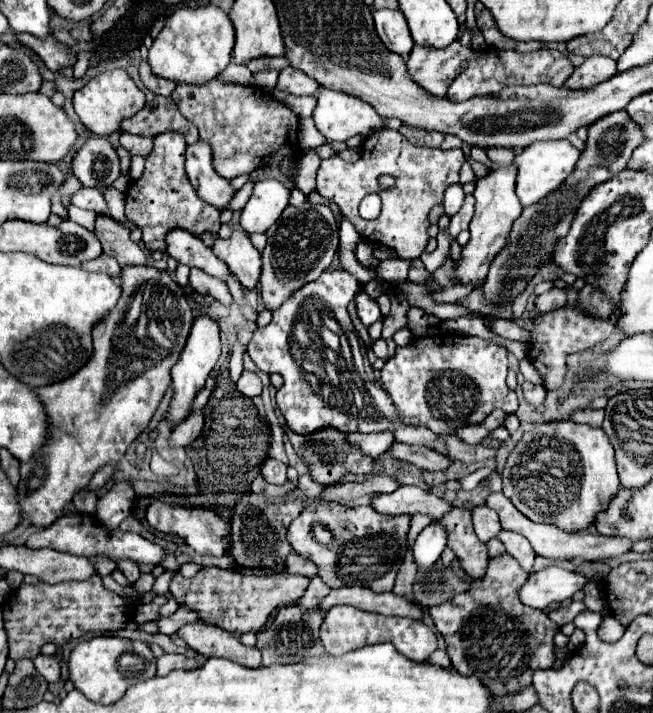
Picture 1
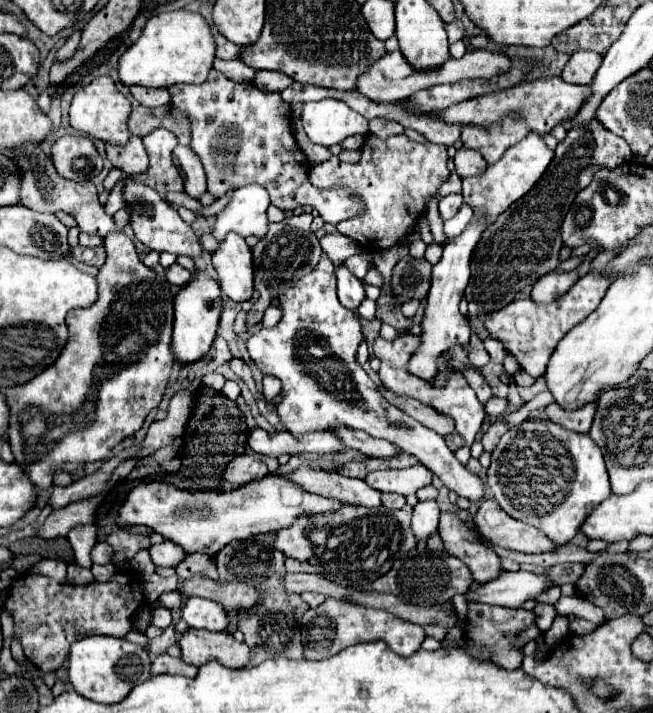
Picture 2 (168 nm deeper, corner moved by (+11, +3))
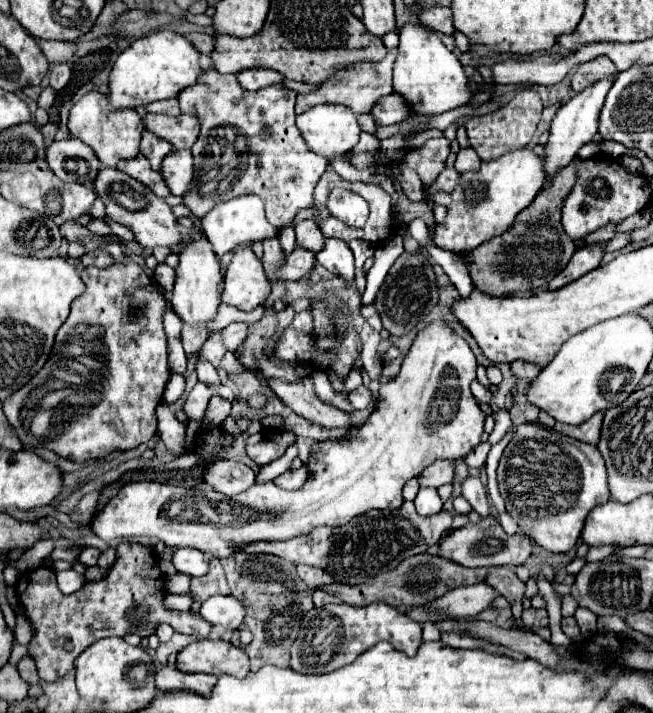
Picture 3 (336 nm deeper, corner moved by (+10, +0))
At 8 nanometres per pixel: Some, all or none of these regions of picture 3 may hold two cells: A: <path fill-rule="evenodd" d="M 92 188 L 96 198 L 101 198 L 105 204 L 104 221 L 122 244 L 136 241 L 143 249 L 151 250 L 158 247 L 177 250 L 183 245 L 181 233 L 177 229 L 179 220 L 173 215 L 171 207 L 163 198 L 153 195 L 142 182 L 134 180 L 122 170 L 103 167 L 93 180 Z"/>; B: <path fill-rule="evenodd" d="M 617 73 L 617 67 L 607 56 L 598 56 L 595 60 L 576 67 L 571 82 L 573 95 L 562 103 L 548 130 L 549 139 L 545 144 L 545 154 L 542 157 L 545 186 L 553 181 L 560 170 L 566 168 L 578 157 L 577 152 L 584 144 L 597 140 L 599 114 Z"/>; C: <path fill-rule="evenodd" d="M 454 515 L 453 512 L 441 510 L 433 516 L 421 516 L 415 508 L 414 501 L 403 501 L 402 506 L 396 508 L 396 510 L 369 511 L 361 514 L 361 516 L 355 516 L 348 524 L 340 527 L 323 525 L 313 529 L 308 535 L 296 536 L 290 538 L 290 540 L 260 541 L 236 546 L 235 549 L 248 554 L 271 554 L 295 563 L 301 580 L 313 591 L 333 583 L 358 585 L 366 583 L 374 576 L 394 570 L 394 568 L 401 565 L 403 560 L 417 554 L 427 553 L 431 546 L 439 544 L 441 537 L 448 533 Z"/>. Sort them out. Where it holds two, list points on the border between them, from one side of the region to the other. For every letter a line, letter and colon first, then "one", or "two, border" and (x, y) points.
A: two, border (106, 221), (109, 220), (124, 225), (134, 235), (136, 240)
B: two, border (612, 78), (600, 79), (582, 91), (573, 94)
C: two, border (296, 564), (306, 563), (322, 567), (332, 577), (334, 582)

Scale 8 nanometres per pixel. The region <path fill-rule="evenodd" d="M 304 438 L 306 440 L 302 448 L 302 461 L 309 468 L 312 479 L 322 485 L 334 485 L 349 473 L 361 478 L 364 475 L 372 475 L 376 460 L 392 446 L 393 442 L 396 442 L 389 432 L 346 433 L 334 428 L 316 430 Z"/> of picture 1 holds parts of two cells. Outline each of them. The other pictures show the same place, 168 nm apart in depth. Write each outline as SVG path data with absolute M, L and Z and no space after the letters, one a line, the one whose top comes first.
M324 428L305 435L304 438L306 440L302 448L302 461L309 468L312 479L319 484L334 485L349 473L363 478L364 475L372 475L372 471L375 470L376 459L365 456L359 451L359 447L350 444L346 439L346 432Z
M389 432L346 433L346 439L350 441L350 444L359 447L359 451L365 456L376 460L392 446L393 442L396 442Z

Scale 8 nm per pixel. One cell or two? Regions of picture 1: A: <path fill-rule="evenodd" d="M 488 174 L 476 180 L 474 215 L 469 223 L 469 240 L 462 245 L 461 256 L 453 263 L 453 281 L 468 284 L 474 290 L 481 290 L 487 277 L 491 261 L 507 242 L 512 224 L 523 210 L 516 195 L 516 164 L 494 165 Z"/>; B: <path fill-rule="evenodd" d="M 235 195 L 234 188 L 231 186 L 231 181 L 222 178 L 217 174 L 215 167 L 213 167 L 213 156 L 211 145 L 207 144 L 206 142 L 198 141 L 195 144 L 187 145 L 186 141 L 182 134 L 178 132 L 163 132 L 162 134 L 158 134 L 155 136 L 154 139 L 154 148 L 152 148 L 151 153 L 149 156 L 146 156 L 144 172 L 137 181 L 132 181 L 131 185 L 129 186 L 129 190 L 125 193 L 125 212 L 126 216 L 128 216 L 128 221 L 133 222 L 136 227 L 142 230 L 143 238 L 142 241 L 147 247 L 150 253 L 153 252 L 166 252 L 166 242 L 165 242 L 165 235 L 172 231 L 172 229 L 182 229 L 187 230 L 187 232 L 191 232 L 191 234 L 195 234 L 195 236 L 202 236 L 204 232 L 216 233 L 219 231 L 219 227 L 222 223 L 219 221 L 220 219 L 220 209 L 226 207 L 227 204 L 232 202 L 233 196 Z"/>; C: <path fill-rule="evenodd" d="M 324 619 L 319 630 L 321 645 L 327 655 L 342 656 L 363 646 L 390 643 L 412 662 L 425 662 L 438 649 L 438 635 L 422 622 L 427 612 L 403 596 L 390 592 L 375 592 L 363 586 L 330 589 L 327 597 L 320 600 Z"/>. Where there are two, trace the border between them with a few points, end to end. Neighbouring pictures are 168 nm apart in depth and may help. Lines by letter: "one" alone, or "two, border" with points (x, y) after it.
A: one
B: two, border (188, 145), (185, 148), (184, 169), (190, 184), (198, 195), (219, 209)
C: two, border (324, 613), (334, 605), (348, 604), (383, 615), (410, 617), (421, 621)

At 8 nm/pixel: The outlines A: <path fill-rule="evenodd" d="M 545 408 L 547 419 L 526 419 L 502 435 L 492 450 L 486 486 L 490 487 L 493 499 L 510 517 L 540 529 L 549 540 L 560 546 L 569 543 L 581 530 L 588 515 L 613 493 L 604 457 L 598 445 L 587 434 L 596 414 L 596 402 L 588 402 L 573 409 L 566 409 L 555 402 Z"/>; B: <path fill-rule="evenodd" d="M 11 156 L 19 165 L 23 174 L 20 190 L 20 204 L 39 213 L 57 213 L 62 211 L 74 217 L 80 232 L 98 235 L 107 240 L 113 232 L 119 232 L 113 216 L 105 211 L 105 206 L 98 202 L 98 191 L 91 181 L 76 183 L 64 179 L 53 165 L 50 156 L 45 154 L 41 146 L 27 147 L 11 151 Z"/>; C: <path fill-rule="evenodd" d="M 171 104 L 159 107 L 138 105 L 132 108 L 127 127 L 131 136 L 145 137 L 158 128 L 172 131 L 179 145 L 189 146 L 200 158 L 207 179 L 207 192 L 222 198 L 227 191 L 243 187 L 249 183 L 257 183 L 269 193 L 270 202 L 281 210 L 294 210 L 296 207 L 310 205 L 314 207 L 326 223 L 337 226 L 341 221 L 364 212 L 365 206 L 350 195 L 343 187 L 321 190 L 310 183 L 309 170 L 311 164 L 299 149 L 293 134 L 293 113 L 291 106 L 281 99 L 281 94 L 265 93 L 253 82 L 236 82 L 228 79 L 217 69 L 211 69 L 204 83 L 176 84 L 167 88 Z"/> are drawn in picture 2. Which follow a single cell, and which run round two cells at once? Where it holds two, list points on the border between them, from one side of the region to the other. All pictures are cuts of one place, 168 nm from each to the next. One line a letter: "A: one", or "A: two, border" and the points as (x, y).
A: two, border (547, 419), (561, 424), (572, 431), (584, 432), (586, 434)
B: one
C: two, border (171, 104), (179, 108), (187, 116), (190, 123), (189, 145)

